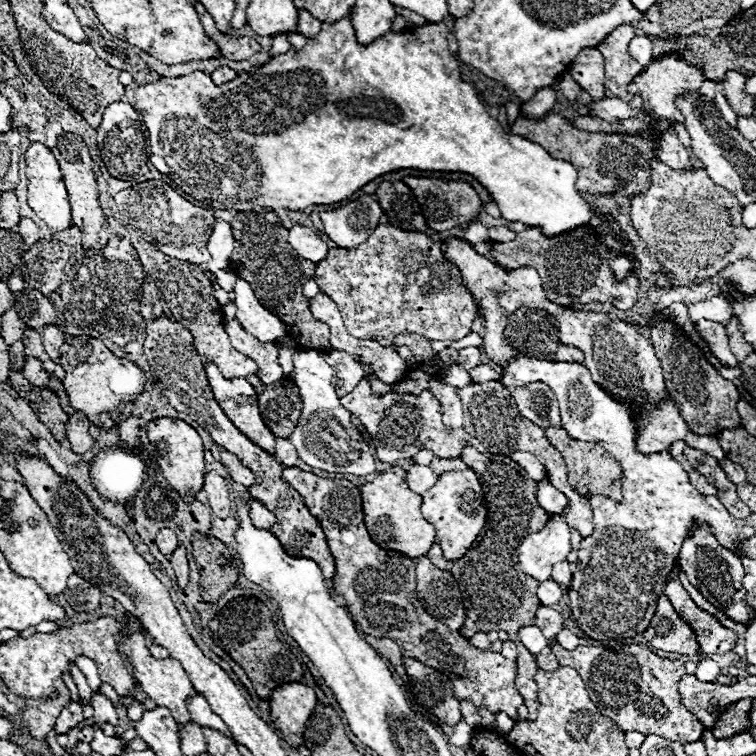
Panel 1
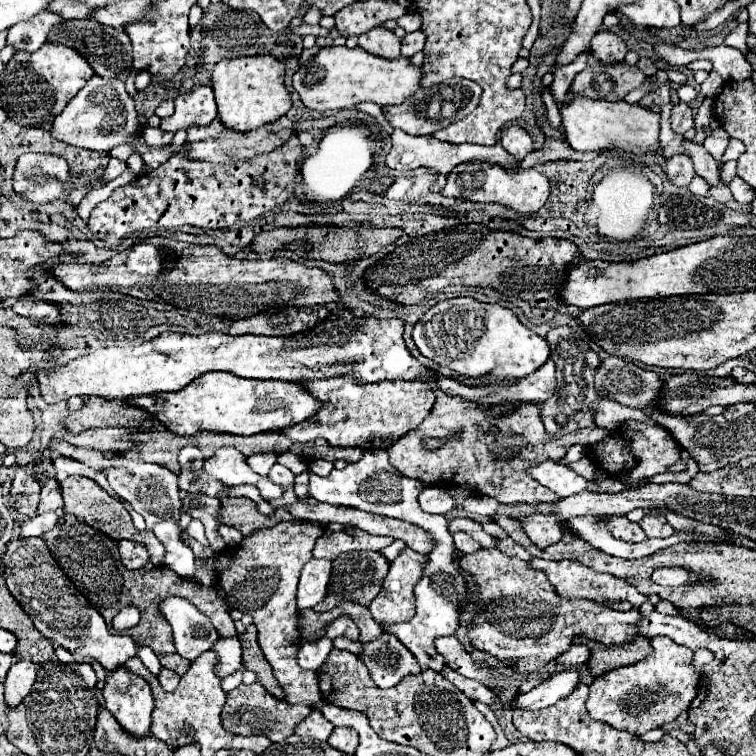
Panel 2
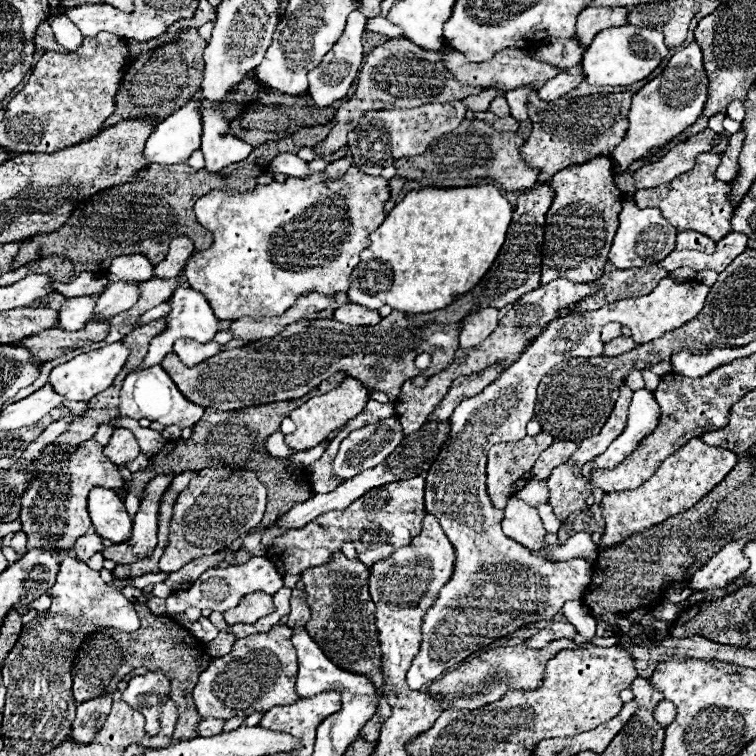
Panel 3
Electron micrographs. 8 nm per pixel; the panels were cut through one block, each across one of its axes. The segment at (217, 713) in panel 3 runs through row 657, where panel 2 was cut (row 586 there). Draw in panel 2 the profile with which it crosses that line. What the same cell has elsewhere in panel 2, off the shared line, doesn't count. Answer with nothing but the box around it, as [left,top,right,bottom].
[218,522,324,708]

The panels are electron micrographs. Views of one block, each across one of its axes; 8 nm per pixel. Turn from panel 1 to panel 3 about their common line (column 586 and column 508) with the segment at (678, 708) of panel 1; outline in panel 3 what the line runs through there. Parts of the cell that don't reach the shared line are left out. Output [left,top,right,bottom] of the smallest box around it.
[426,644,560,710]

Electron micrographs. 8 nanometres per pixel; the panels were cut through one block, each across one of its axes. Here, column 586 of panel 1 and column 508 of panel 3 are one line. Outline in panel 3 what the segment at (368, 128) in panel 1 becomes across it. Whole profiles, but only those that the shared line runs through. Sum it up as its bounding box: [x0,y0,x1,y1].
[346,184,512,312]

